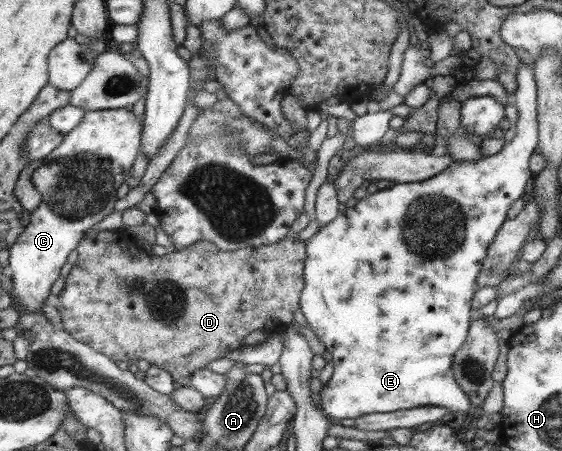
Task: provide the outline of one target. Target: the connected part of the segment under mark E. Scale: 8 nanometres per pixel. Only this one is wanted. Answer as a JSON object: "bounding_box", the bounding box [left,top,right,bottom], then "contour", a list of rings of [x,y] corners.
{"bounding_box":[299,62,538,419],"contour":[[[520,62],[515,71],[515,91],[512,94],[514,105],[517,110],[517,120],[515,122],[515,135],[511,141],[505,142],[503,147],[495,154],[481,156],[477,161],[453,161],[441,173],[433,175],[423,181],[411,183],[394,183],[387,189],[377,190],[373,194],[365,194],[357,201],[355,206],[346,208],[343,212],[337,212],[327,225],[320,227],[313,236],[305,241],[306,262],[303,269],[305,287],[302,290],[302,301],[299,308],[307,321],[308,327],[323,344],[324,350],[331,353],[333,372],[332,377],[322,384],[319,391],[319,411],[327,418],[333,419],[355,419],[370,413],[389,413],[392,411],[407,410],[415,407],[434,406],[444,408],[449,412],[449,416],[455,413],[465,413],[471,407],[470,399],[461,389],[461,386],[454,379],[454,370],[451,365],[454,363],[453,357],[459,345],[463,345],[468,335],[467,327],[473,317],[469,309],[469,301],[472,301],[475,292],[475,279],[481,272],[482,264],[487,257],[491,240],[498,233],[498,229],[509,217],[509,209],[514,201],[517,201],[523,194],[523,189],[527,187],[527,181],[531,179],[531,171],[527,167],[529,157],[533,149],[538,147],[538,121],[537,121],[537,101],[536,83],[533,71],[524,63]]]}

